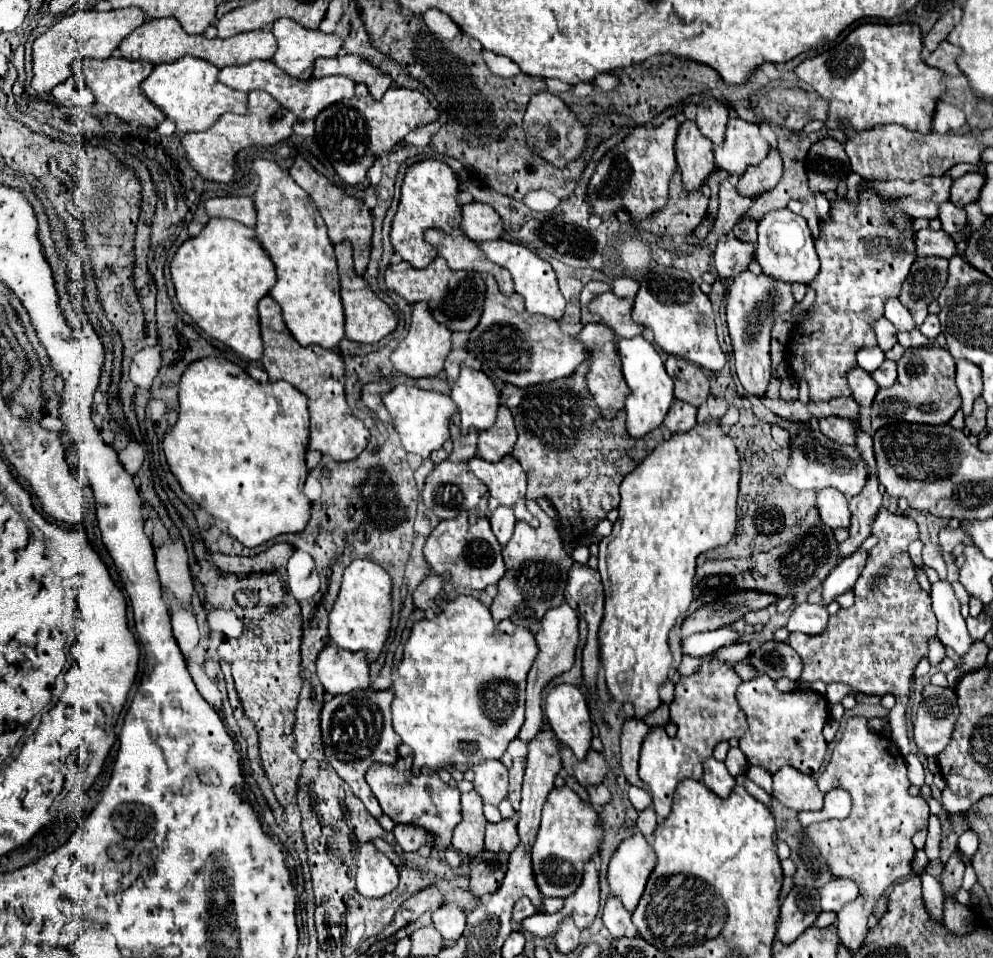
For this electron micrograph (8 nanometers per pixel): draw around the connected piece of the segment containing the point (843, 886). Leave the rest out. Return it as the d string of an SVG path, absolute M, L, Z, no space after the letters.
M844 878L832 880L820 888L820 904L826 912L838 912L846 902L852 902L854 898L858 898L858 884Z

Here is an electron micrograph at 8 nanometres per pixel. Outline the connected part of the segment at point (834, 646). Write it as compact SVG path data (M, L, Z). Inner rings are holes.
M880 508L874 524L872 534L878 536L878 544L870 550L870 556L866 560L866 566L856 580L852 592L854 592L854 604L850 608L840 608L834 616L830 616L830 622L822 634L808 636L802 632L792 632L788 638L788 644L798 652L798 656L804 662L804 672L800 680L806 680L812 684L814 680L822 680L826 684L842 682L850 686L852 690L868 696L886 696L894 694L896 706L890 720L892 730L892 742L900 748L900 752L906 756L910 752L908 736L906 736L906 704L910 696L910 678L914 676L914 668L922 658L928 656L928 640L936 638L936 616L932 612L930 596L922 590L916 578L916 568L908 556L908 544L918 540L918 526L912 518L890 514L886 508Z

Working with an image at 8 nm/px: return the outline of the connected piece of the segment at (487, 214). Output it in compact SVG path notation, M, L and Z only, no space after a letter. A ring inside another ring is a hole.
M472 202L462 206L462 232L474 242L496 240L504 234L504 222L500 214L482 202Z

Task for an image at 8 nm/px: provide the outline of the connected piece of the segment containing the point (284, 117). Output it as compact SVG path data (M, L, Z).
M254 90L250 92L250 108L244 116L224 114L212 128L204 132L188 132L182 136L182 146L192 168L206 180L232 182L236 174L236 154L248 146L274 146L292 134L292 124L298 122L290 110L280 106L270 94Z

